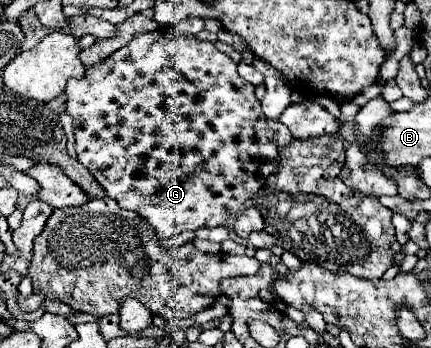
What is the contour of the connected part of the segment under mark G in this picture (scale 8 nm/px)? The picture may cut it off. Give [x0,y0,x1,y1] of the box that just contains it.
[65,26,279,240]

